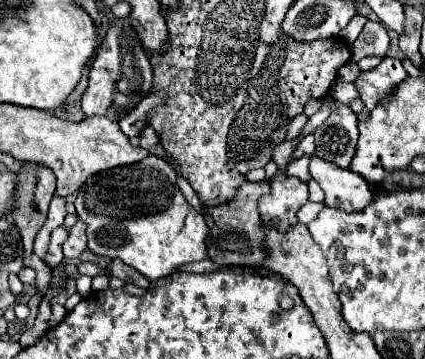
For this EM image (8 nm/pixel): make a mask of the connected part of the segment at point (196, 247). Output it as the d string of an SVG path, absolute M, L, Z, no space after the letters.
M149 155L143 161L101 171L93 175L89 181L85 181L75 199L75 209L79 219L83 219L87 225L87 237L89 237L87 247L97 255L125 261L127 265L143 273L149 281L157 281L177 273L183 267L183 263L207 261L209 227L205 223L205 217L185 201L181 189L177 187L177 177L179 175L167 161Z

